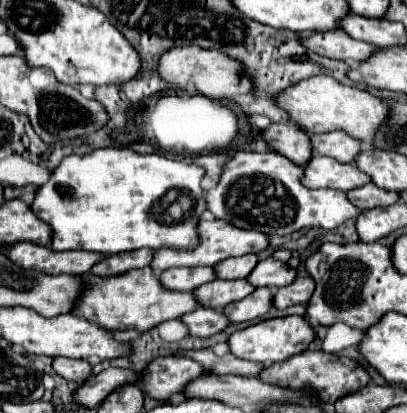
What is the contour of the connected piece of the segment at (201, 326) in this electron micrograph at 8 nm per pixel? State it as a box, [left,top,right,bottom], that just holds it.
[182,307,230,339]

